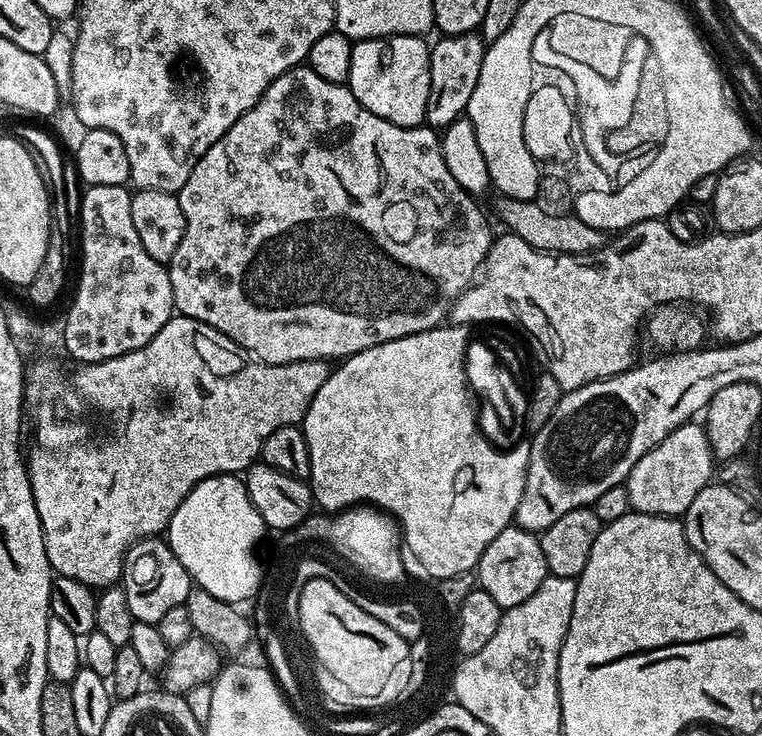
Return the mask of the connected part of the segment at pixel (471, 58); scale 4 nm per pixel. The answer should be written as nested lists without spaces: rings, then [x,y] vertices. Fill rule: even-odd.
[[[476,32],[457,36],[440,36],[437,44],[431,45],[430,54],[430,98],[426,98],[427,127],[443,130],[461,119],[468,111],[470,94],[478,86],[478,74],[482,74],[482,58],[486,41]]]

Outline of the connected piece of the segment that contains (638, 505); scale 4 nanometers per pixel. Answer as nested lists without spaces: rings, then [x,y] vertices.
[[[689,422],[678,426],[678,430],[674,430],[666,438],[662,438],[662,442],[658,442],[658,446],[654,446],[646,454],[642,454],[642,458],[638,458],[634,470],[630,470],[626,487],[630,494],[632,511],[645,512],[651,516],[683,517],[684,511],[690,506],[690,502],[694,502],[694,498],[698,498],[698,490],[707,487],[710,482],[714,473],[712,464],[714,465],[712,447],[703,423]]]

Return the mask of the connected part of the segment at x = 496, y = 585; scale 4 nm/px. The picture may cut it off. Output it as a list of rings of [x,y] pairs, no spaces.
[[[509,526],[482,550],[482,558],[476,563],[474,569],[478,586],[494,602],[498,602],[500,609],[513,608],[518,606],[518,602],[526,602],[538,586],[549,576],[548,567],[546,566],[546,554],[542,554],[542,546],[537,533],[527,532],[524,528]]]

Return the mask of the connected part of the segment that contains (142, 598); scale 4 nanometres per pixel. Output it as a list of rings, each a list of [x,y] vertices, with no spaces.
[[[149,538],[138,541],[128,549],[124,557],[122,587],[132,617],[142,624],[157,624],[167,612],[174,610],[174,606],[184,606],[194,581],[186,566],[178,562],[167,539]]]

